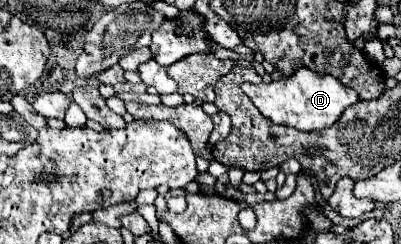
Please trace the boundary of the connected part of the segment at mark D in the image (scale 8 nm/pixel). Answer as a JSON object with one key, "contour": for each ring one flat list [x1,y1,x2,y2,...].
{"contour":[[300,67,296,73,290,77,282,77,278,81,270,83,242,83,242,91,252,99,252,103,264,113,268,119,272,119,278,125,294,127,300,131,320,131,336,123,336,119,352,107,354,103,360,101,358,93,340,81,336,81,332,75,320,75,310,71,308,67]]}

